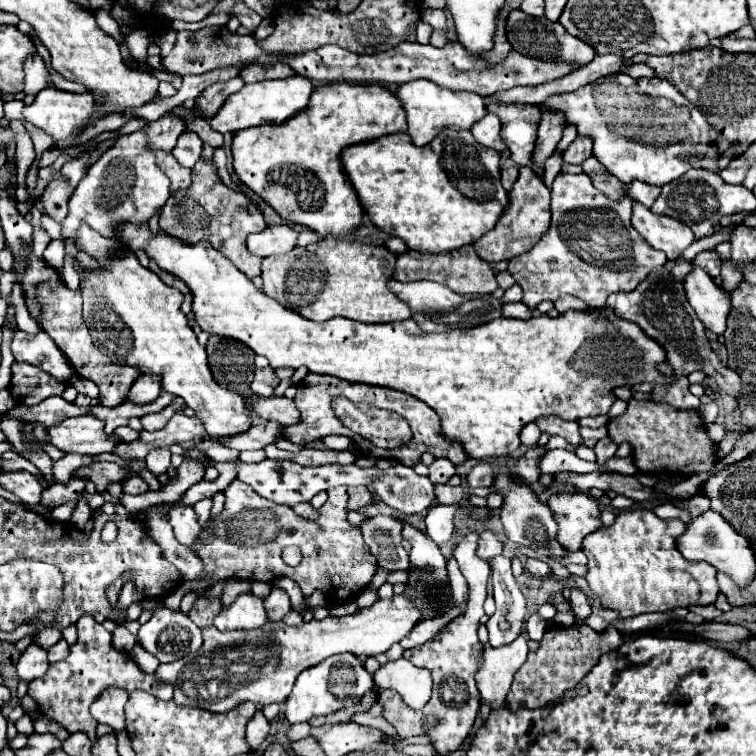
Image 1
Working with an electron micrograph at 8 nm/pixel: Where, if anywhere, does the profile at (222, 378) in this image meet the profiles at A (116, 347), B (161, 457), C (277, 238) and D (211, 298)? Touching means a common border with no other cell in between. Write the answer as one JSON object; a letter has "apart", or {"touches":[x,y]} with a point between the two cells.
{"A":{"touches":[217,382]},"B":"apart","C":"apart","D":{"touches":[235,340]}}

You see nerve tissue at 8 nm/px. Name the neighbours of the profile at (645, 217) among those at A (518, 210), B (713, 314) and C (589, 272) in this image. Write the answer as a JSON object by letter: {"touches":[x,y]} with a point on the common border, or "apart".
{"A":"apart","B":"apart","C":{"touches":[642,236]}}

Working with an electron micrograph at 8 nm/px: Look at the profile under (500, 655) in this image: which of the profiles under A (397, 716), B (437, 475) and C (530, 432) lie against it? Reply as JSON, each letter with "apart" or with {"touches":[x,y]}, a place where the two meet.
{"A":{"touches":[475,676]},"B":"apart","C":"apart"}

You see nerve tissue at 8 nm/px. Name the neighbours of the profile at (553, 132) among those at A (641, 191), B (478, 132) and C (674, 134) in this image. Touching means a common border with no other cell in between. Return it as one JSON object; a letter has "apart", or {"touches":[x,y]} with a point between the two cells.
{"A":"apart","B":"apart","C":{"touches":[551,111]}}

